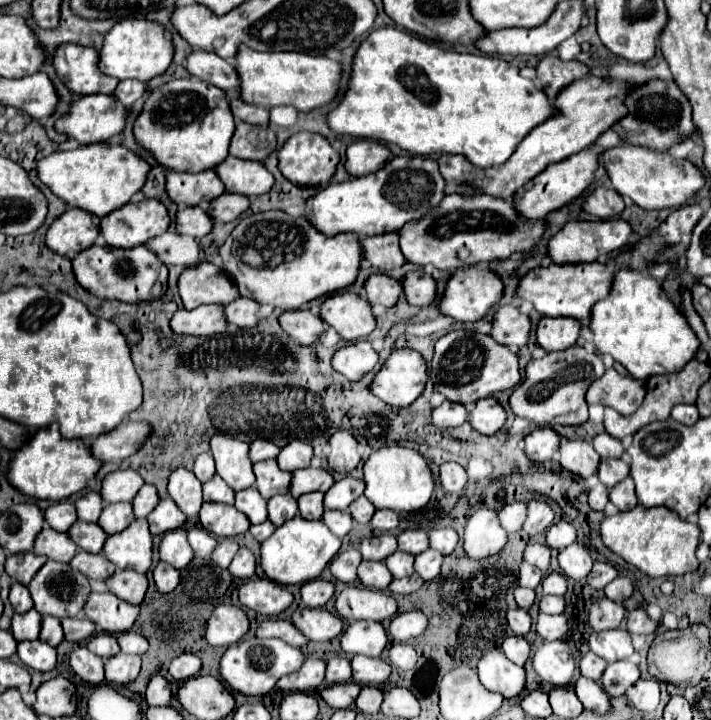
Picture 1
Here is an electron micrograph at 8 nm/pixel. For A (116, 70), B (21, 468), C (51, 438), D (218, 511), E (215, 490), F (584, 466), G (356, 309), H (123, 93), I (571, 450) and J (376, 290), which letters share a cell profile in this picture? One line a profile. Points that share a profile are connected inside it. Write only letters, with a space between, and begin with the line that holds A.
A
B C
D
E
F I
G
H
J

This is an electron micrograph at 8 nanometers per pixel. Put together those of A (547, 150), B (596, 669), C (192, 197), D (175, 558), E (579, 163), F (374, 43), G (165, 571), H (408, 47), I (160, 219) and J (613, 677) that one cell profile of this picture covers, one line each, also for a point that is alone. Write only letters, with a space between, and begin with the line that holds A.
A
B
C
D
E
F H
G
I
J

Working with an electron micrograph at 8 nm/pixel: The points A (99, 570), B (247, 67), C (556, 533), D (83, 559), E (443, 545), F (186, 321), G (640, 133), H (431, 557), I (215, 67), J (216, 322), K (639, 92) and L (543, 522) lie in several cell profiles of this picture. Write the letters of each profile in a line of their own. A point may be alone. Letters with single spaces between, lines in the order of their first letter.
A D
B
C
E
F J
G K
H
I
L

